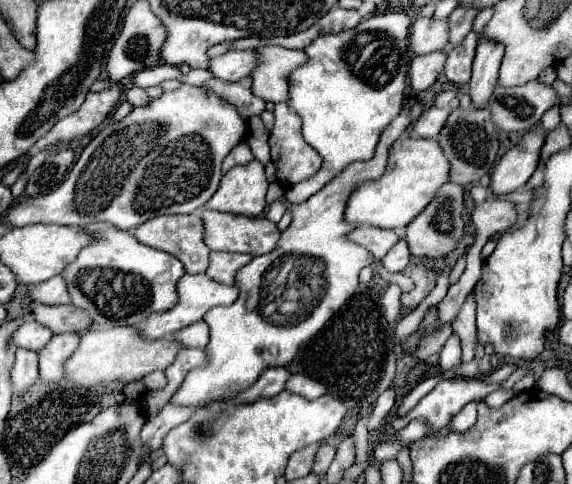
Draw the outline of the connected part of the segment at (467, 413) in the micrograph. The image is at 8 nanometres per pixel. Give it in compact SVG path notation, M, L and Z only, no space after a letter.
M474 399L472 403L468 403L458 415L454 415L452 417L452 421L450 421L450 427L454 429L454 431L468 431L474 423L476 423L476 417L478 417L478 399Z

